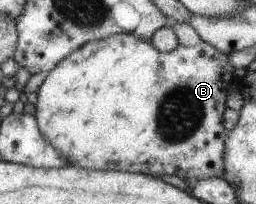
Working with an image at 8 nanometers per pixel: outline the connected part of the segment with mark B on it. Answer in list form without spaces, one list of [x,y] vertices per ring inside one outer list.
[[[129,33],[112,34],[101,40],[86,42],[84,46],[80,46],[80,49],[68,54],[68,57],[64,58],[48,74],[37,92],[38,103],[35,118],[39,122],[38,126],[44,134],[44,138],[68,158],[70,165],[77,165],[79,168],[143,173],[154,177],[178,176],[186,182],[195,182],[200,178],[222,178],[224,176],[224,142],[227,142],[226,130],[222,126],[222,114],[226,110],[228,86],[232,82],[232,76],[234,76],[234,66],[228,60],[228,54],[218,51],[202,40],[194,46],[178,44],[178,47],[171,52],[161,52],[148,38],[138,38],[136,34]]]

